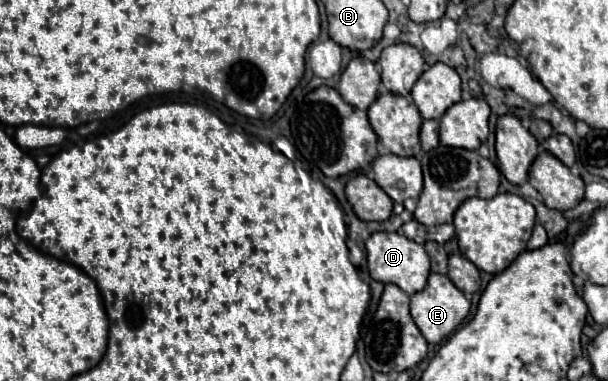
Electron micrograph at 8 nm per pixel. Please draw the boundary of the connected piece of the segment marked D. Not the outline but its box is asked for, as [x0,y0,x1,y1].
[366,232,430,296]

